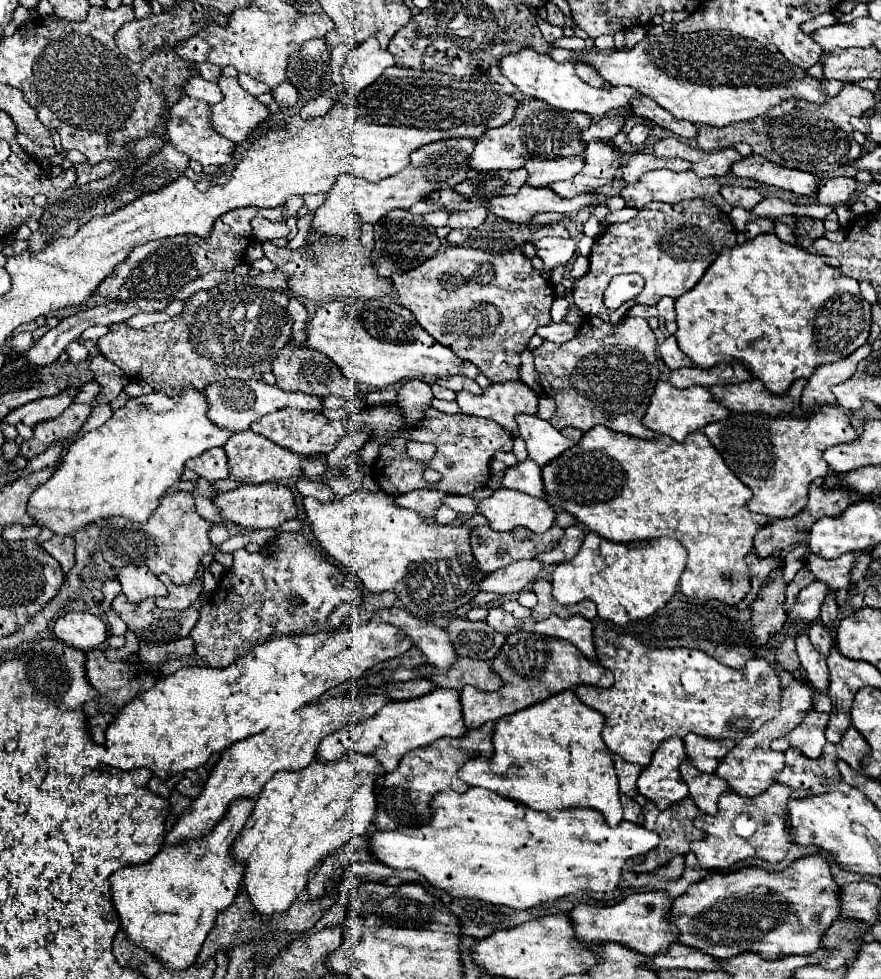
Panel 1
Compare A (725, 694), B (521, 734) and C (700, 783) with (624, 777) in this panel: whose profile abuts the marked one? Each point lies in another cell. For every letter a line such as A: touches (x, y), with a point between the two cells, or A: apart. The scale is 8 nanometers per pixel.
A: touches (628, 760)
B: touches (616, 775)
C: apart

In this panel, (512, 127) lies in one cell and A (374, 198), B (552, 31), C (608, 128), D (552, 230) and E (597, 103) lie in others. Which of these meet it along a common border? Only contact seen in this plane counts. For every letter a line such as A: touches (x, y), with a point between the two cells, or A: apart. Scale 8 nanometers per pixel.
A: touches (471, 154)
B: apart
C: touches (583, 130)
D: apart
E: touches (561, 109)

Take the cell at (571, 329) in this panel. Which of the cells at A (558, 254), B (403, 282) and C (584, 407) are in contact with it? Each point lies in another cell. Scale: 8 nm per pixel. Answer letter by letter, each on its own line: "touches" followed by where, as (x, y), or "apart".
A: apart
B: touches (542, 325)
C: touches (565, 341)

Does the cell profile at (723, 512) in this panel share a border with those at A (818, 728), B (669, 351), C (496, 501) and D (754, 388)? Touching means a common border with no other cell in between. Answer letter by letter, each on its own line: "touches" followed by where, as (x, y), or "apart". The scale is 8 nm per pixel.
A: apart
B: apart
C: touches (550, 505)
D: apart

